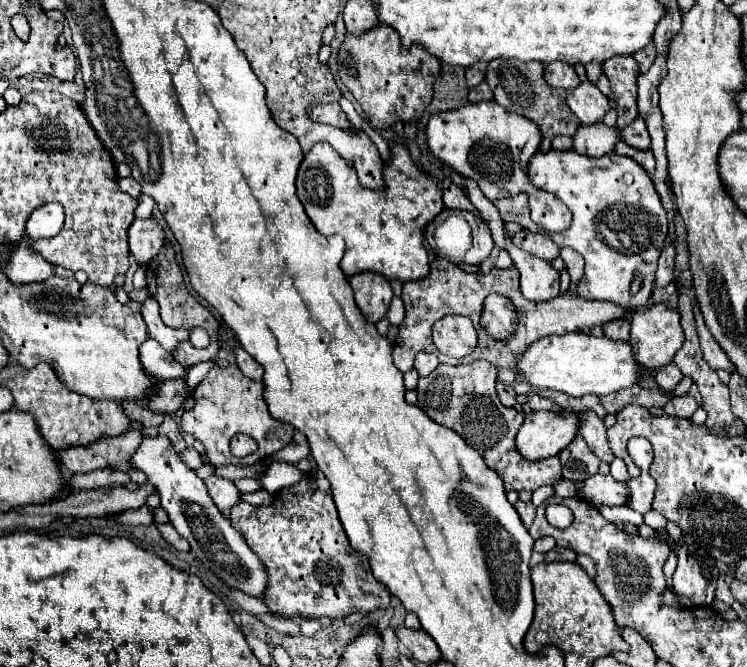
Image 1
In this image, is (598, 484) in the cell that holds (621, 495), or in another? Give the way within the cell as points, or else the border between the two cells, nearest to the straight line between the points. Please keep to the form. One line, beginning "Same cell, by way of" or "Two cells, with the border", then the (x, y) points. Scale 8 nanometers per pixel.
Same cell, by way of (618, 498)

